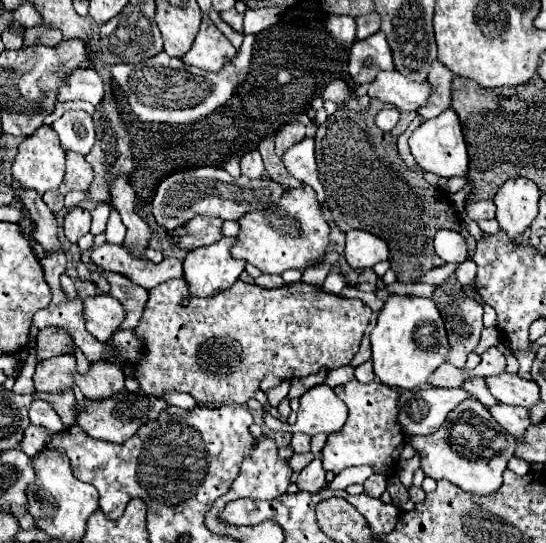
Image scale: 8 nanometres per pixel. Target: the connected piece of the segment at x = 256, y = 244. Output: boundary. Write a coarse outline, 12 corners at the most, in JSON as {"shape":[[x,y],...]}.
{"shape":[[310,185],[238,219],[234,259],[262,273],[324,257],[328,223]]}

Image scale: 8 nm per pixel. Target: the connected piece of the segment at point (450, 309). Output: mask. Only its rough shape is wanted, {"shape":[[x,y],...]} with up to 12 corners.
{"shape":[[462,293],[438,303],[448,333],[448,363],[464,369],[480,341],[482,305]]}

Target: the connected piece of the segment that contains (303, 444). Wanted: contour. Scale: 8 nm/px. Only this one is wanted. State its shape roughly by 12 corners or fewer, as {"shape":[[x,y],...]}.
{"shape":[[294,433],[292,447],[296,453],[310,451],[310,435]]}

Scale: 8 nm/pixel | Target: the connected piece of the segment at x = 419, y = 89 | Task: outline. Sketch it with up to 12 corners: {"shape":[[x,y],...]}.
{"shape":[[396,71],[378,73],[368,97],[418,111],[430,83],[412,83]]}

